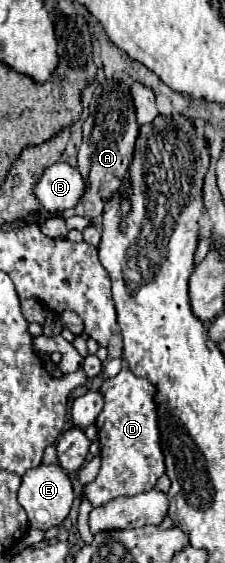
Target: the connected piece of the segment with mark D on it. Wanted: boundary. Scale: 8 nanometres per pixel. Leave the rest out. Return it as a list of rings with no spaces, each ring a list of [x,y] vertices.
[[[124,368],[118,376],[104,380],[102,394],[106,404],[96,418],[102,466],[96,480],[84,488],[84,496],[90,498],[94,508],[118,496],[134,496],[152,490],[156,480],[166,472],[160,450],[156,404],[152,400],[154,386]]]

